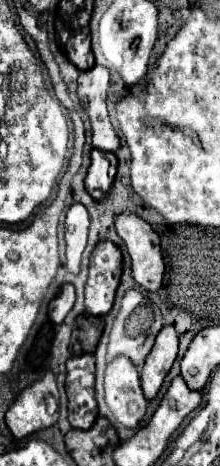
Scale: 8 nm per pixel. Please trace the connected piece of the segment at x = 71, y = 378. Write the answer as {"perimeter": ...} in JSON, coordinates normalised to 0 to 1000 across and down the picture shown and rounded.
{"perimeter":[[[377,760],[305,773],[295,837],[314,850],[314,906],[332,918],[395,923],[441,901],[432,858],[432,764]]]}

